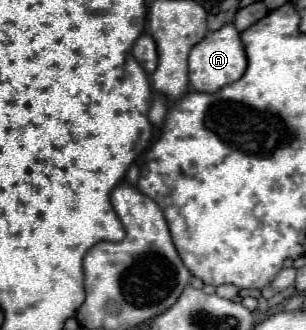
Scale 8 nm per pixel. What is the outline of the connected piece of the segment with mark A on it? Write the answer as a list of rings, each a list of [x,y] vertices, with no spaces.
[[[226,24],[216,32],[208,32],[202,42],[198,42],[188,58],[188,76],[190,84],[198,92],[218,92],[218,88],[232,84],[246,72],[246,52],[240,42],[240,32],[234,24]]]

